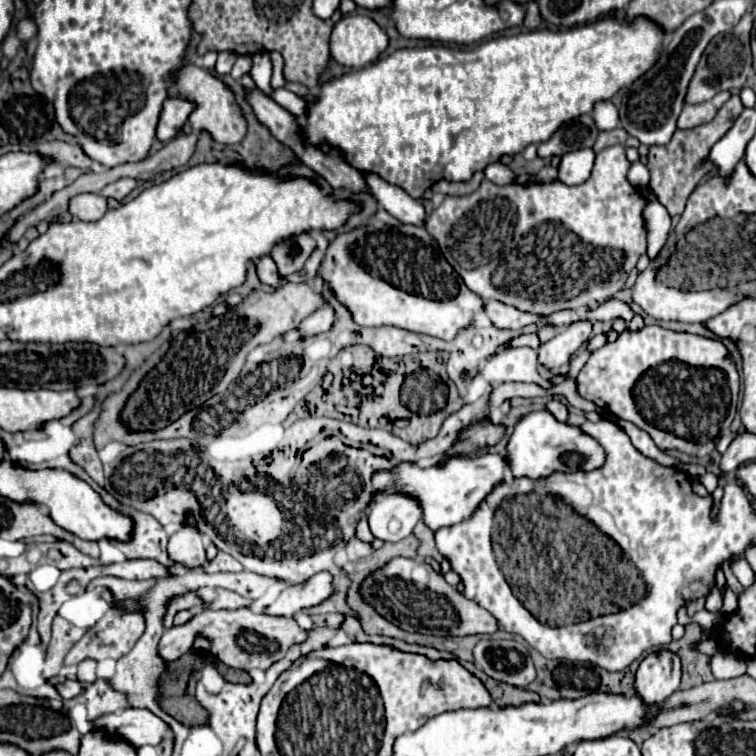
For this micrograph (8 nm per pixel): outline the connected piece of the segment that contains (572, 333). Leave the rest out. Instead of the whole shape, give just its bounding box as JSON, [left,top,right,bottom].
[538,320,592,370]

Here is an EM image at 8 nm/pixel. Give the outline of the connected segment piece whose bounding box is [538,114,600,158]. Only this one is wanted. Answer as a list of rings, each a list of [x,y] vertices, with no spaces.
[[[582,114],[576,120],[566,122],[548,142],[538,144],[538,156],[552,158],[580,148],[592,148],[598,138],[598,132],[600,130],[596,128],[592,116]]]

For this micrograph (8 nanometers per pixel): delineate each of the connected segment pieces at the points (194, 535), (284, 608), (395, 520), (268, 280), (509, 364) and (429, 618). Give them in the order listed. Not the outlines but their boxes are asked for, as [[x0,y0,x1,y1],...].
[[168,512,206,568],[266,572,336,616],[368,492,422,542],[256,256,286,288],[476,348,540,384],[362,558,498,636]]

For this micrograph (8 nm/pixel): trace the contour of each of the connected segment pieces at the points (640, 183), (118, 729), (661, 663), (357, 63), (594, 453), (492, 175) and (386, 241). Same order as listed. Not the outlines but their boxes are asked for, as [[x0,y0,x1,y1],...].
[[627,162,650,188],[92,708,170,748],[636,650,682,704],[330,14,388,70],[506,410,606,480],[484,162,516,186],[320,224,486,340]]

